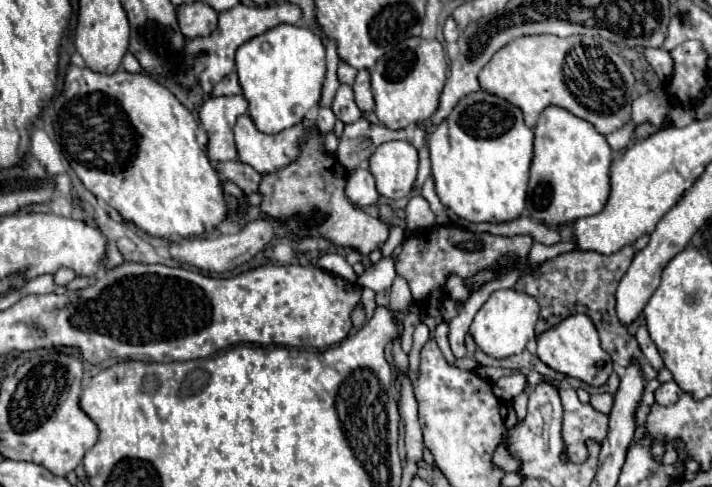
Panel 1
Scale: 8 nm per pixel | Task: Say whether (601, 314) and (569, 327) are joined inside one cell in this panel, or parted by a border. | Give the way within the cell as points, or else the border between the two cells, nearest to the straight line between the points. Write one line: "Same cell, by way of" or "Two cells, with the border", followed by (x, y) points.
Two cells, with the border (538, 334), (548, 331), (552, 326), (559, 324), (568, 316), (584, 313), (589, 316), (589, 319), (592, 319), (600, 335), (601, 347), (609, 354)

